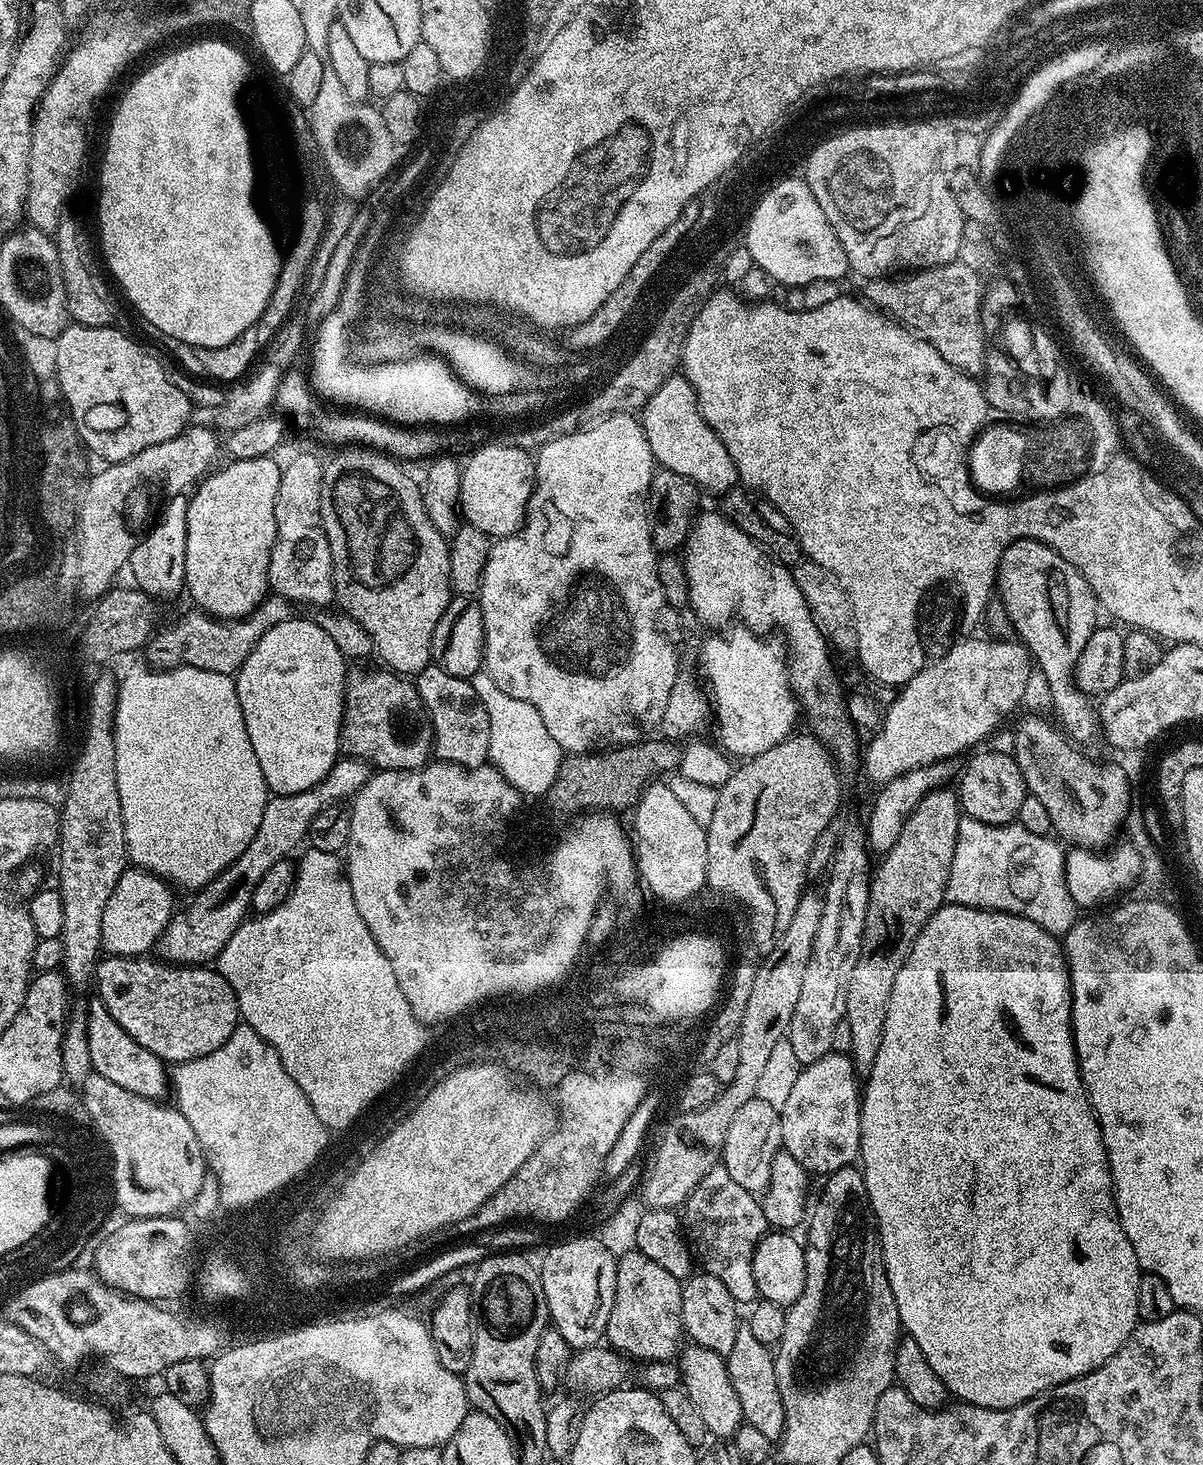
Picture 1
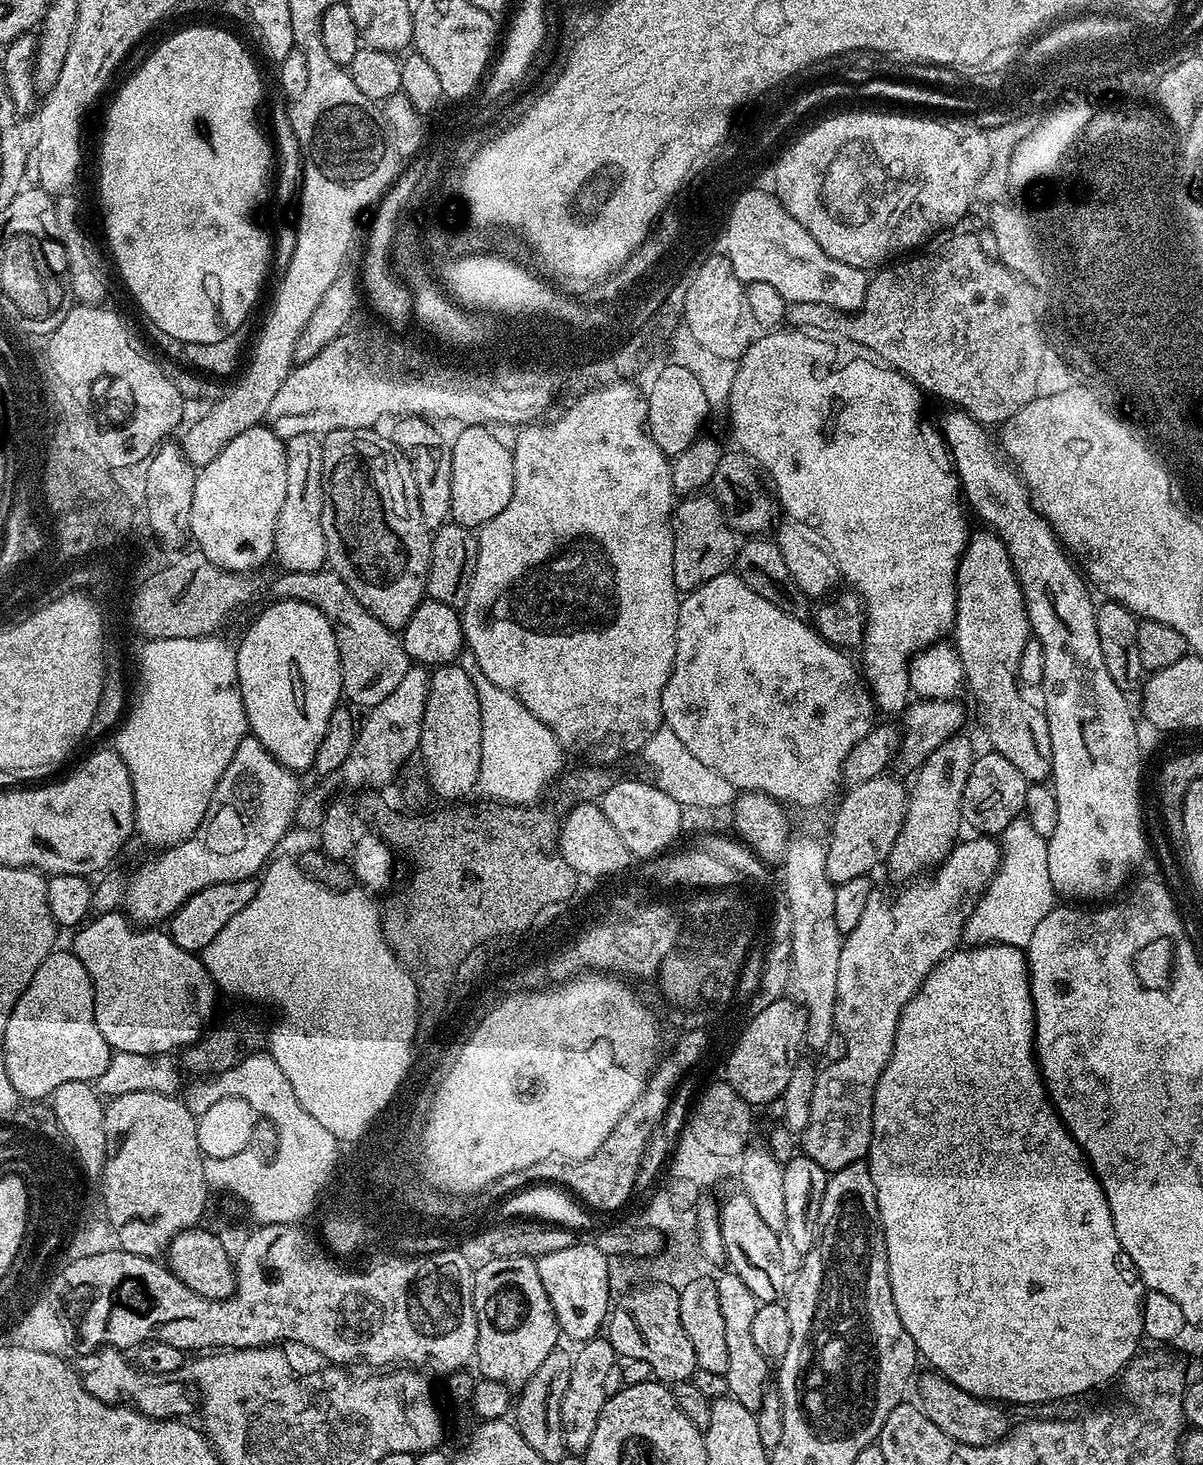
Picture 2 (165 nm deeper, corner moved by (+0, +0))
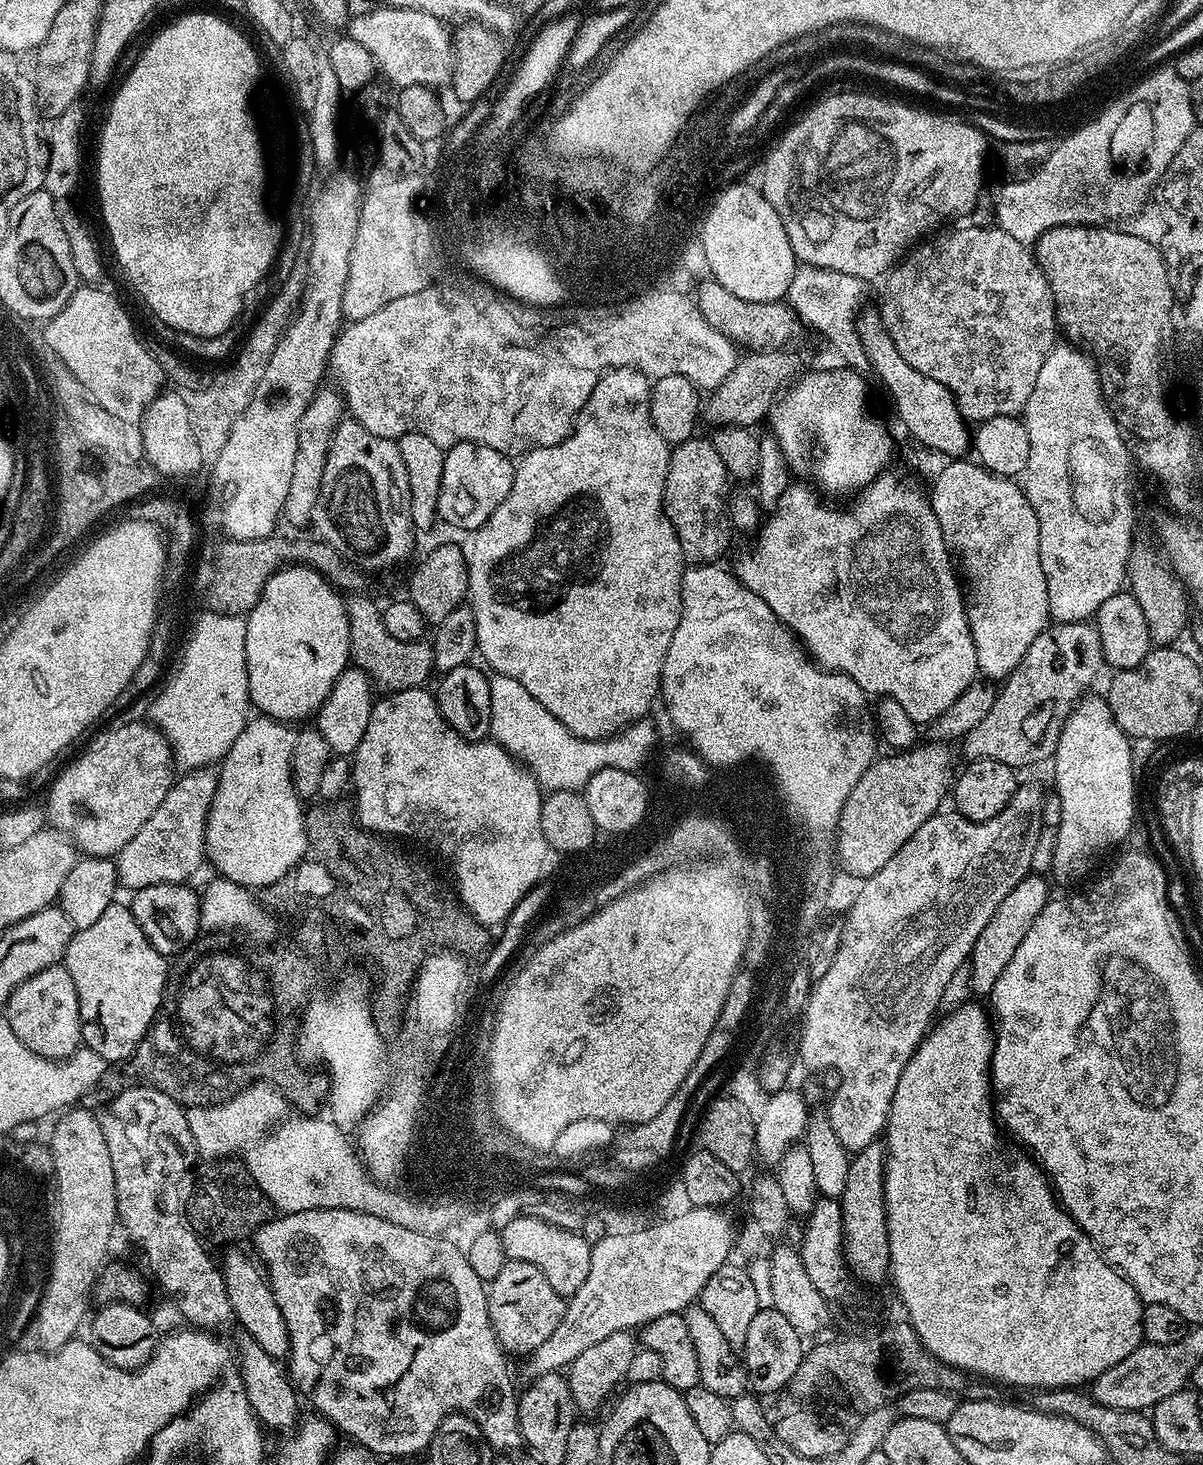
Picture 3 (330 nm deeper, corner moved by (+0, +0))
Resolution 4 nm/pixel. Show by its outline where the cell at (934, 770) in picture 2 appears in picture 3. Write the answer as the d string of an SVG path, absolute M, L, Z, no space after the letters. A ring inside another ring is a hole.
M1049 623L1026 650L1026 658L1003 681L990 714L962 737L965 750L973 752L973 757L1000 760L1017 769L1047 756L1049 759L1056 751L1065 720L1089 691L1088 683L1104 667L1102 642L1091 623Z

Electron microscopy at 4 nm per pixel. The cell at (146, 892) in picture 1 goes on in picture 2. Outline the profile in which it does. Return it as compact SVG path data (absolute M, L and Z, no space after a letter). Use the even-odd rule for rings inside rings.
M247 735L238 746L230 766L222 774L218 786L214 790L212 800L208 804L208 812L198 830L181 844L171 845L159 853L157 860L144 865L127 881L122 901L123 911L129 920L140 926L160 926L171 920L172 915L180 909L198 890L209 888L222 882L247 880L255 877L272 859L280 839L288 832L288 827L298 816L302 799L297 773L282 766L258 742L254 735Z

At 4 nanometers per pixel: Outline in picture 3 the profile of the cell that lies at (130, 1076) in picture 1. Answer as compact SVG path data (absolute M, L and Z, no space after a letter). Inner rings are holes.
M63 966L47 968L22 982L10 994L6 1015L14 1034L34 1054L47 1060L67 1060L81 1047L80 1007L74 978Z

